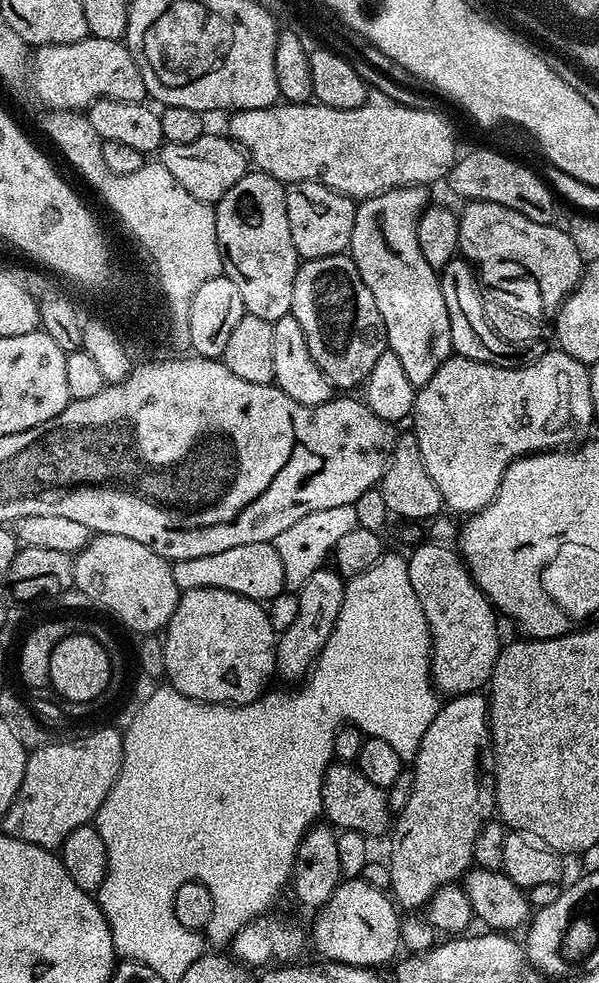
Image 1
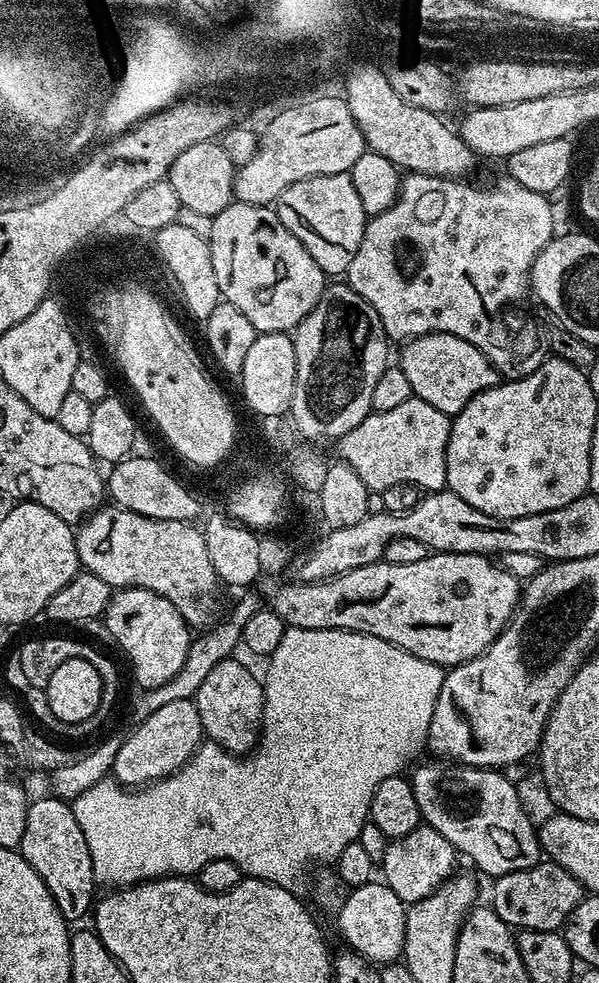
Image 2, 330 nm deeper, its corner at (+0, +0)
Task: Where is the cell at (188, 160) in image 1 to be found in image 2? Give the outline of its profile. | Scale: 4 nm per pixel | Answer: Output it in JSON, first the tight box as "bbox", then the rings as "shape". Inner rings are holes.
{"bbox":[232,98,365,205],"shape":[[[327,98],[304,103],[302,108],[284,112],[283,116],[278,117],[267,127],[266,132],[258,137],[250,162],[236,168],[236,180],[232,183],[233,197],[241,204],[271,205],[282,194],[282,190],[294,186],[294,182],[326,174],[351,173],[354,162],[358,162],[365,150],[364,135],[358,122],[354,122],[346,101]]]}

